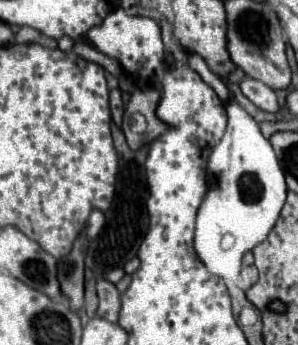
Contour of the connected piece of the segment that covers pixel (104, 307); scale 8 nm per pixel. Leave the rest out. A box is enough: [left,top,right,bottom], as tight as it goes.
[97,278,121,322]

